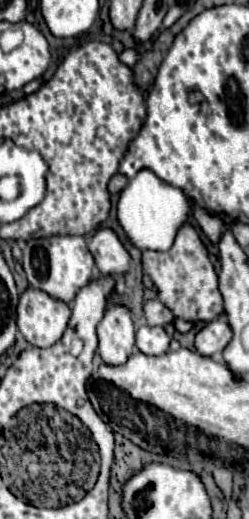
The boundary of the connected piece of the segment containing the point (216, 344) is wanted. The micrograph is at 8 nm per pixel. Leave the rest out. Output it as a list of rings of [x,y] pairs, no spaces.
[[[216,318],[214,322],[208,322],[202,330],[196,332],[196,352],[200,356],[212,356],[214,352],[222,352],[226,344],[232,338],[232,330],[224,318]]]

